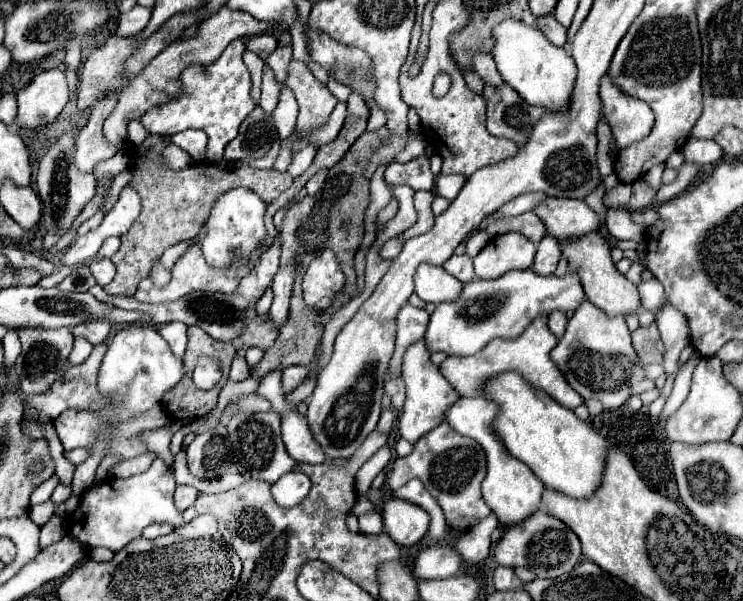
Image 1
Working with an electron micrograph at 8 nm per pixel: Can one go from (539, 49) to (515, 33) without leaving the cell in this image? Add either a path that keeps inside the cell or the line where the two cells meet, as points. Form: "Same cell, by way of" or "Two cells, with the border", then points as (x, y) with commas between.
Same cell, by way of (523, 45)

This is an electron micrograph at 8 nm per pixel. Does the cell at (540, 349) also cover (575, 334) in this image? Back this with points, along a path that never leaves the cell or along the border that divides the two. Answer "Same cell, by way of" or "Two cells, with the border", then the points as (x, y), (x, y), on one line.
Two cells, with the border (559, 339), (554, 349), (550, 352), (550, 358), (560, 369), (568, 384), (585, 401)

